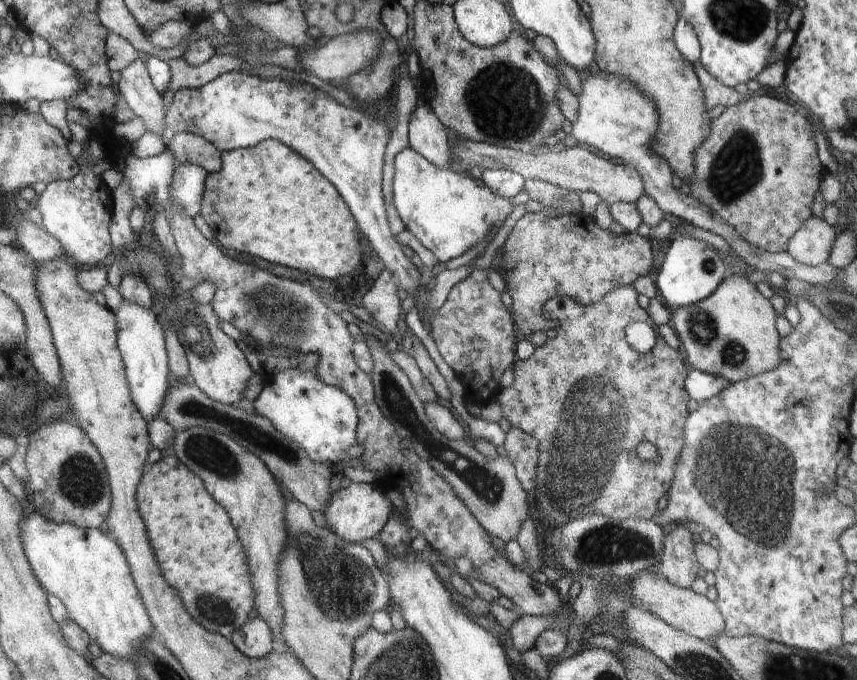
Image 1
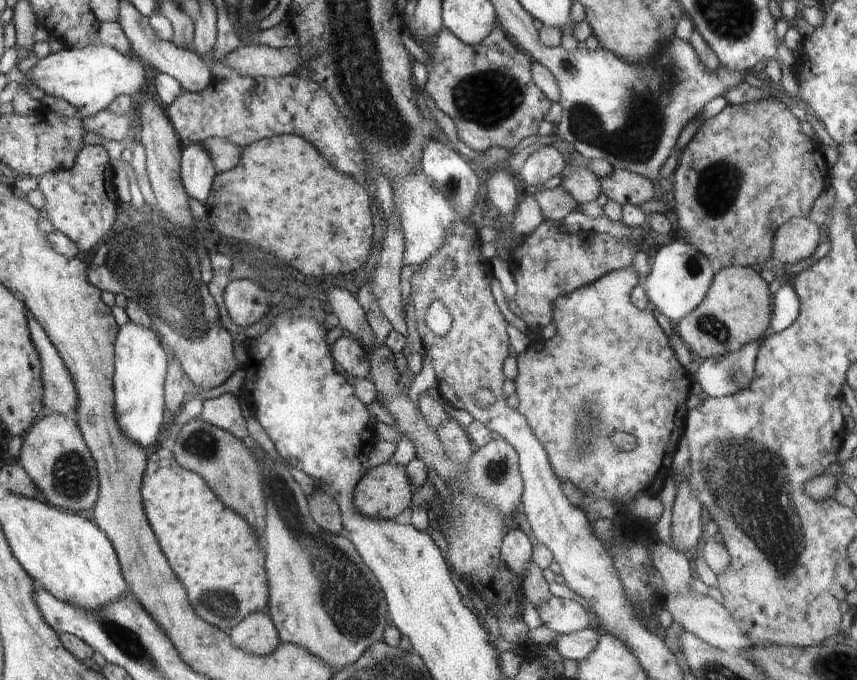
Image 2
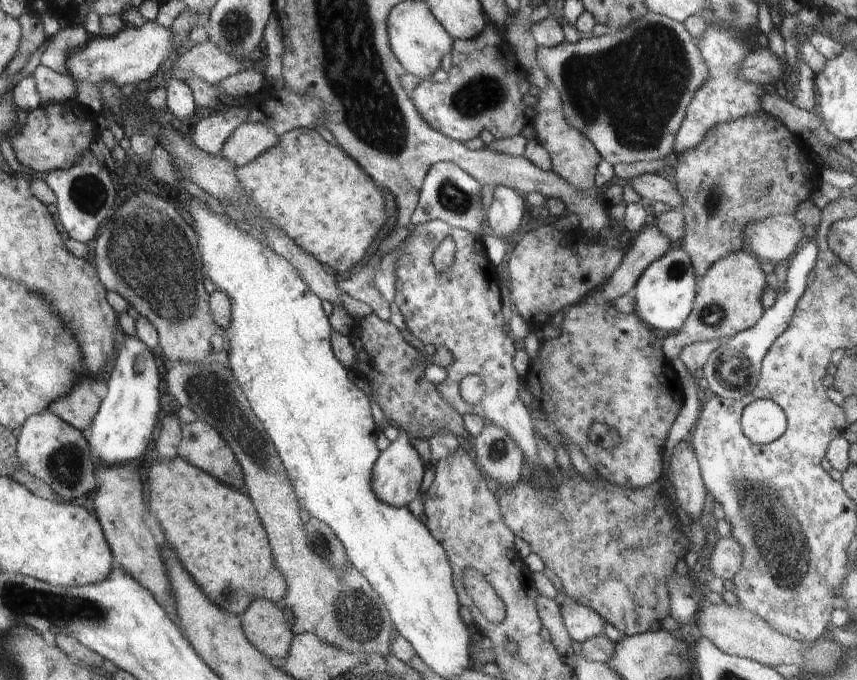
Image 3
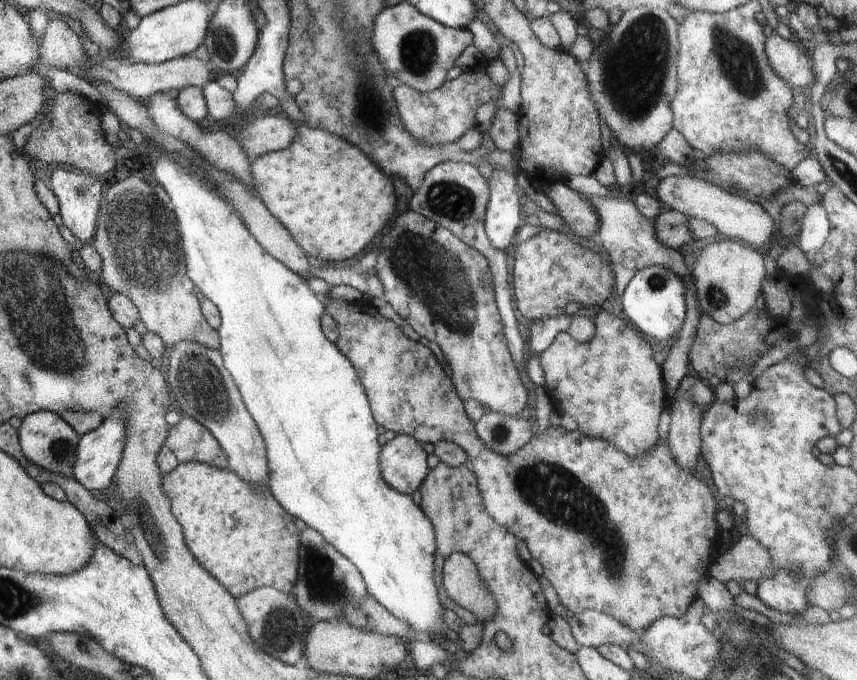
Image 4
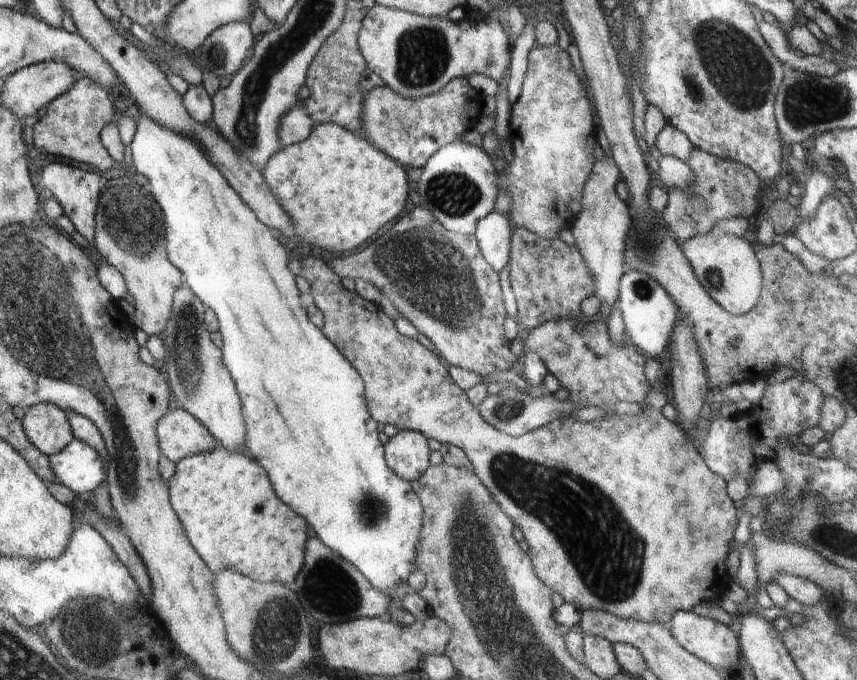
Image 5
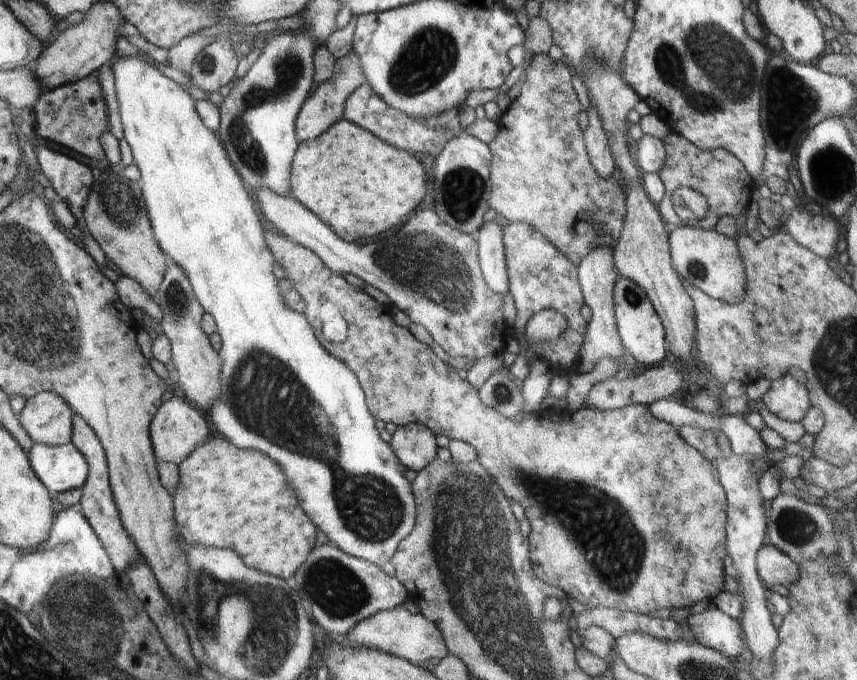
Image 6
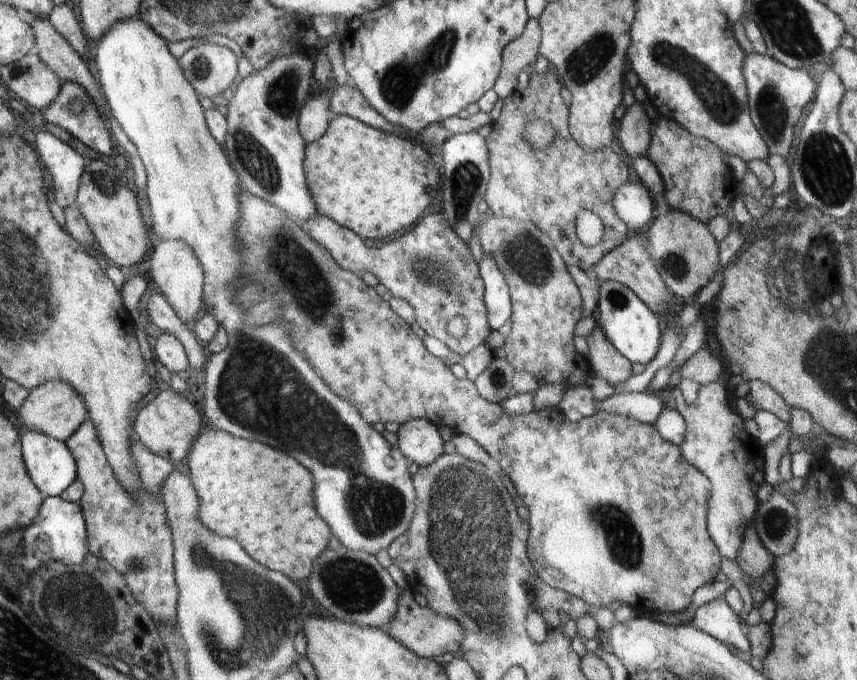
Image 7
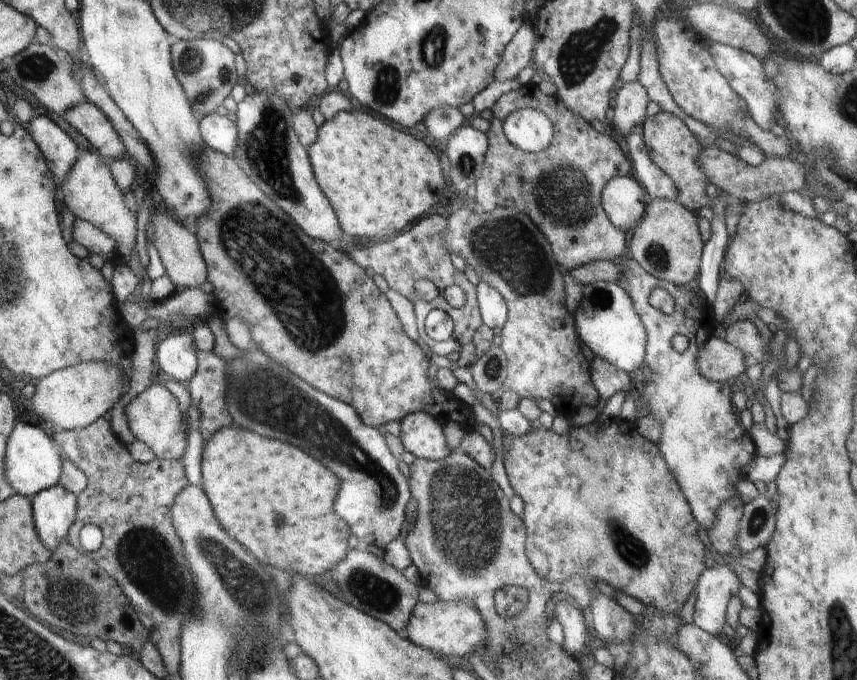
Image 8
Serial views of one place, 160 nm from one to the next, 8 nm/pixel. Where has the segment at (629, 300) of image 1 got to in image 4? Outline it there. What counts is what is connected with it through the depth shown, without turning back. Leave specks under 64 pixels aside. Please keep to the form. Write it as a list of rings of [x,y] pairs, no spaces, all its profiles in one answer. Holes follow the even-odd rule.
[[[663,208],[653,221],[656,240],[668,248],[680,251],[684,244],[694,243],[693,234],[682,213]],[[604,315],[593,319],[594,334],[586,342],[578,342],[568,331],[561,332],[554,342],[539,354],[545,383],[552,401],[552,410],[568,414],[577,424],[577,430],[590,438],[602,438],[616,444],[628,456],[642,456],[658,442],[658,420],[665,404],[663,370],[654,361],[652,348],[640,337],[636,329],[626,325],[623,319]]]

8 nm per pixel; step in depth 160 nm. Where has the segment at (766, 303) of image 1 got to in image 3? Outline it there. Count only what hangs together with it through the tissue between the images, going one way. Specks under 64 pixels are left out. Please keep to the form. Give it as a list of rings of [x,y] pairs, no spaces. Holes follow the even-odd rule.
[[[749,250],[730,253],[716,261],[698,280],[694,306],[686,322],[661,344],[668,360],[679,356],[684,346],[700,341],[729,339],[752,328],[763,315],[761,296],[766,288],[761,261]]]

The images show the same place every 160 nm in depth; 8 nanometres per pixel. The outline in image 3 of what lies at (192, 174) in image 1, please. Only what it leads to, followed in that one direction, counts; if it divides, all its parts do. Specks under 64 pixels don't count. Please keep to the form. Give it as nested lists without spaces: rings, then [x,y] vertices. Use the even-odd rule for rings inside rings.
[[[234,101],[226,113],[198,120],[191,141],[208,155],[220,156],[224,143],[232,131],[238,130],[238,126],[244,122],[246,113],[242,106],[238,109],[237,101]]]

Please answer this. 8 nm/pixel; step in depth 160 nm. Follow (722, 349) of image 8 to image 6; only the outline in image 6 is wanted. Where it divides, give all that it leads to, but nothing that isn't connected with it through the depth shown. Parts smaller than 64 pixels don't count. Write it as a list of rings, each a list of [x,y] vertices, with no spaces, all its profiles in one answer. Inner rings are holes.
[[[674,364],[656,365],[647,368],[638,375],[631,375],[625,379],[609,378],[597,382],[589,390],[585,400],[585,407],[588,409],[598,409],[600,411],[619,409],[628,405],[651,405],[660,399],[669,399],[672,394],[676,394],[682,386],[682,370]]]

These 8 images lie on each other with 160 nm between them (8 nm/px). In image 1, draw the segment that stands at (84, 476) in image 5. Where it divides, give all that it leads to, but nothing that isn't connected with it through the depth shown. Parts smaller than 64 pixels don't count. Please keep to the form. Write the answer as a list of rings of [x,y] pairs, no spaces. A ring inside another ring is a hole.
[[[124,299],[116,310],[116,321],[119,328],[120,356],[126,366],[135,406],[143,414],[144,420],[150,422],[160,416],[168,389],[168,374],[171,372],[168,370],[170,362],[166,362],[167,344],[164,344],[164,332],[154,316],[154,310]]]

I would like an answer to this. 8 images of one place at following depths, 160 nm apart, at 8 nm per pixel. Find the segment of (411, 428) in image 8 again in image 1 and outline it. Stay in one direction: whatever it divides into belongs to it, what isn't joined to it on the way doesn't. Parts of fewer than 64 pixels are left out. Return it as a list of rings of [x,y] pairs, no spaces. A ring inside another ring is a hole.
[[[352,483],[348,487],[334,491],[330,504],[324,512],[324,518],[331,531],[350,543],[360,543],[362,540],[379,540],[381,531],[390,520],[392,510],[395,508],[386,497],[386,485],[384,483],[358,484]]]

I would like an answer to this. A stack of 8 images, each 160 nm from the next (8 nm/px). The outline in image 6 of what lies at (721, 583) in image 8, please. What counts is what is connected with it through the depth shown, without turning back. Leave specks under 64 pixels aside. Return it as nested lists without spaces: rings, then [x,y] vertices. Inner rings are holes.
[[[716,606],[687,618],[688,628],[696,643],[720,652],[728,658],[742,656],[750,660],[753,656],[747,647],[739,621],[734,620]]]

